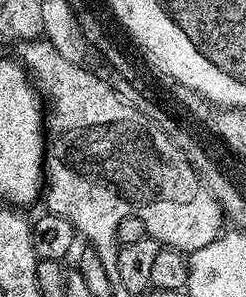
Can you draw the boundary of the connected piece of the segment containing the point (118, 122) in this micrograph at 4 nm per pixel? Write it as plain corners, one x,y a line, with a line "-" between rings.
32,40
22,43
18,50
18,61
22,63
24,70
33,79
35,89
38,90
40,99
45,103
43,173
45,175
45,198
47,194
46,209
57,216
65,216
65,220
69,220
69,224
73,224
75,233
80,239
88,238
91,241
88,242
90,249
97,252
97,256
101,259
101,264
105,264
109,268
114,267
115,258
119,255
121,245
119,241
119,225
121,220
125,220
129,216
137,216
137,220
141,220
141,224
145,224
148,235
159,241
160,247
163,248
190,252
197,248
205,248
205,244
209,244
213,239
219,237
225,226
223,209
221,209
214,196
203,187
203,181
199,179
197,172
189,164
189,160
185,160
185,156
177,148
177,144
171,142
171,136
161,132
156,126
152,126
145,116
141,116
141,112
137,112
137,108
133,108
115,91
106,77
98,78
93,71
86,70
86,65
65,60
65,56
61,56
61,52
57,52
57,48
53,48
51,42

